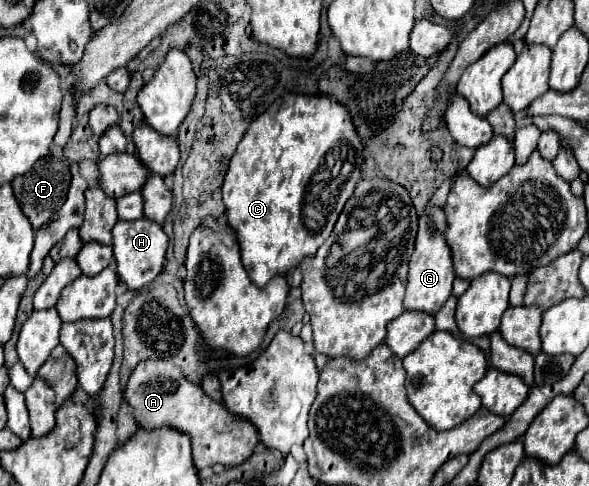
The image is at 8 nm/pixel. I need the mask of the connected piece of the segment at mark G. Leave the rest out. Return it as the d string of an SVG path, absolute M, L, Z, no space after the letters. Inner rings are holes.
M427 204L427 210L419 218L419 232L415 240L415 252L409 260L409 282L407 282L407 294L405 294L405 310L417 310L435 314L443 308L447 298L451 296L455 272L451 262L451 250L445 242L445 214L443 208L433 208Z

